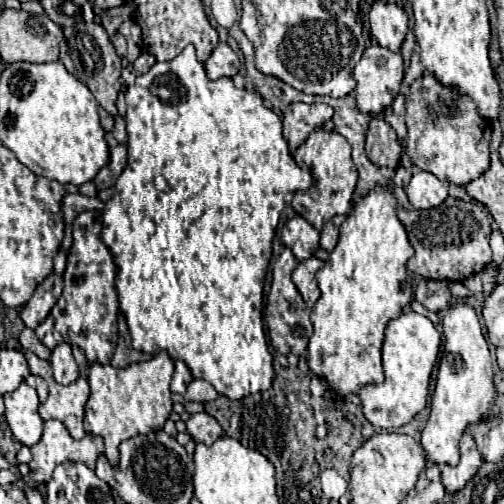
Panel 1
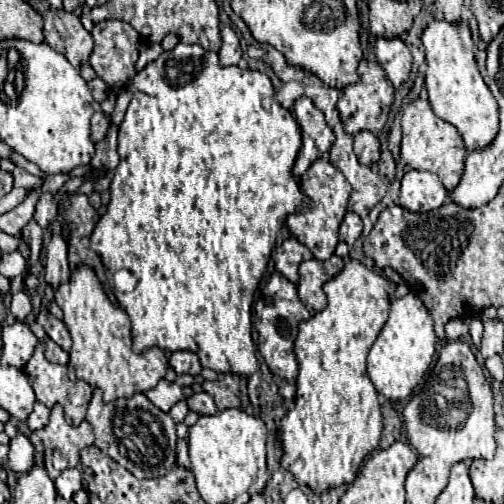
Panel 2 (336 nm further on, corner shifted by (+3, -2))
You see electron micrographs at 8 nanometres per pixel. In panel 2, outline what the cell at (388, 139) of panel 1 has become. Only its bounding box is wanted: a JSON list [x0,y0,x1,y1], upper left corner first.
[354,132,380,166]

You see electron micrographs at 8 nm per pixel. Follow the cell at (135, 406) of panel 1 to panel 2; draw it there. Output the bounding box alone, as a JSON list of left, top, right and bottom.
[56,266,168,404]

